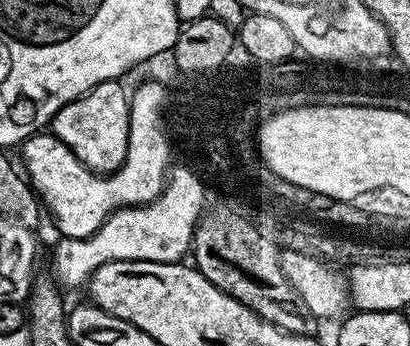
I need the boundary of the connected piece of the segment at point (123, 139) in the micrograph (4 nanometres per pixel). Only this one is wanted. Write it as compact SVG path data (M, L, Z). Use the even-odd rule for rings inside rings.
M114 79L99 83L91 91L87 91L81 97L76 97L71 103L64 105L51 122L51 132L53 136L59 138L61 142L81 160L88 169L102 175L113 173L125 162L127 147L129 146L129 102L130 94L125 93L120 80Z

